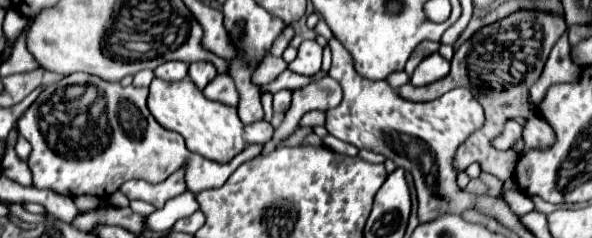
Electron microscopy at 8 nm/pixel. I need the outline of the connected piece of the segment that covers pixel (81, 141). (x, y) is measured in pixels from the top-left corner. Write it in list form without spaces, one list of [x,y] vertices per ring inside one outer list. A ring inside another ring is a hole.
[[[74,73],[48,85],[18,119],[18,133],[32,145],[26,161],[32,171],[32,185],[70,197],[88,193],[108,199],[130,179],[160,183],[186,163],[188,189],[200,193],[222,187],[242,163],[258,157],[262,151],[262,145],[248,145],[226,165],[194,155],[184,147],[180,133],[156,123],[146,107],[146,97],[148,87],[122,87],[84,73]],[[122,109],[126,109],[124,121],[120,121]]]

